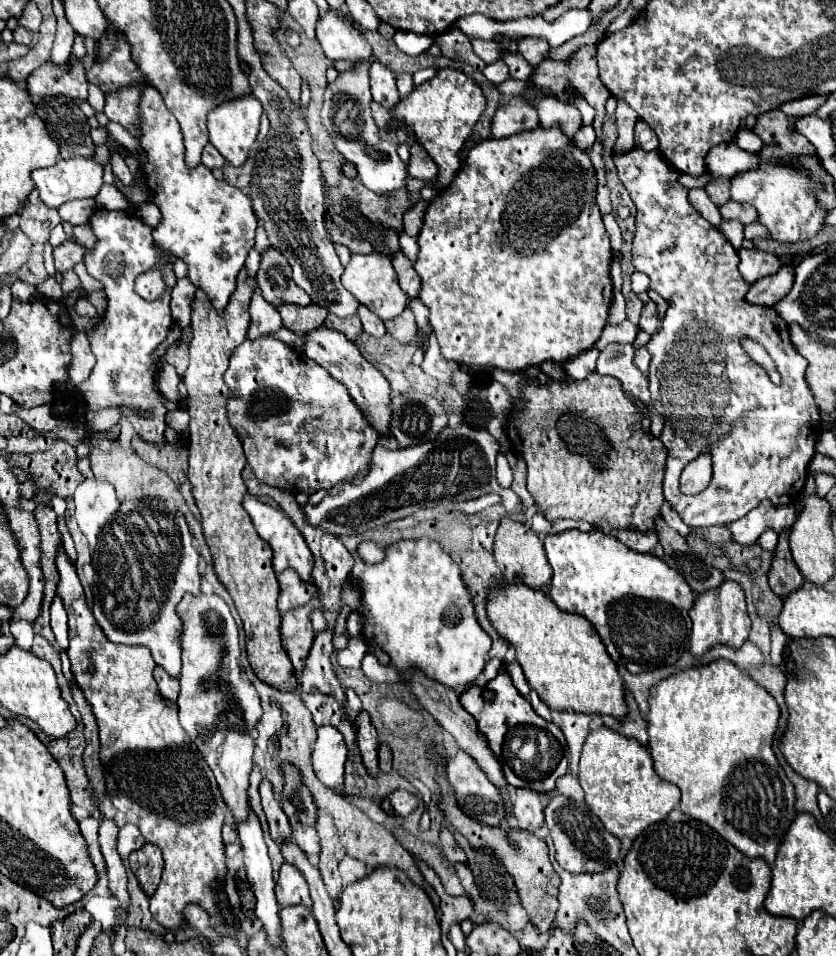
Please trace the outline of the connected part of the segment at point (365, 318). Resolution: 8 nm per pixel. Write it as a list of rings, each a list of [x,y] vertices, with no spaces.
[[[363,305],[359,307],[359,319],[363,323],[363,331],[367,335],[371,335],[371,337],[377,337],[379,339],[379,337],[383,337],[387,333],[383,321],[375,313],[371,313],[367,307],[363,307]]]

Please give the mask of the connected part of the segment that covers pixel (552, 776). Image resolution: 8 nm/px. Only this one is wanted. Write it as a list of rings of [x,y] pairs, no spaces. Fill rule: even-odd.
[[[501,667],[499,675],[489,681],[487,687],[471,685],[459,695],[459,701],[463,709],[475,717],[479,733],[485,737],[489,749],[501,763],[509,785],[537,789],[539,793],[555,789],[555,781],[567,771],[567,741],[559,727],[547,723],[537,713],[533,713],[531,703],[521,697],[519,691],[513,687],[505,667]],[[543,725],[553,725],[553,729],[545,729]]]

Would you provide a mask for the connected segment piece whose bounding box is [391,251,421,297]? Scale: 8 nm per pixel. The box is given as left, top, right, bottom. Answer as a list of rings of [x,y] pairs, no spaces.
[[[403,251],[391,255],[391,261],[393,261],[393,267],[395,267],[395,271],[397,271],[401,289],[403,289],[409,297],[417,297],[419,291],[421,291],[421,279],[419,279],[417,271],[413,269],[413,263],[405,257]]]

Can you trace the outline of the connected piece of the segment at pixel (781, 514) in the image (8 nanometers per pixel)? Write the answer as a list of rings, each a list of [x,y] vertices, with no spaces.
[[[763,503],[761,507],[753,509],[741,521],[733,521],[729,525],[729,531],[733,533],[733,539],[741,545],[753,545],[759,535],[771,527],[775,531],[783,531],[795,523],[795,507],[773,507]]]

